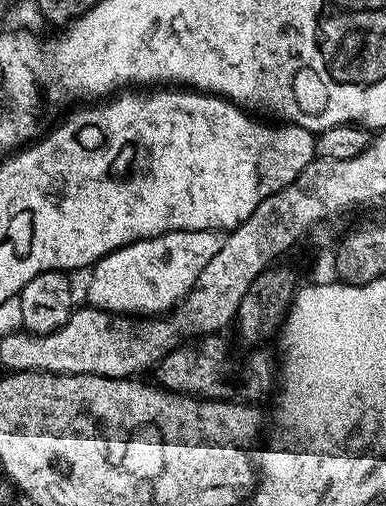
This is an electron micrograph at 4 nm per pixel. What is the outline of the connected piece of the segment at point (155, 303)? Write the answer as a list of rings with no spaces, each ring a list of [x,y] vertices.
[[[168,232],[120,248],[92,265],[88,303],[110,314],[165,314],[173,303],[174,307],[189,295],[203,266],[220,250],[221,242],[217,232]]]

